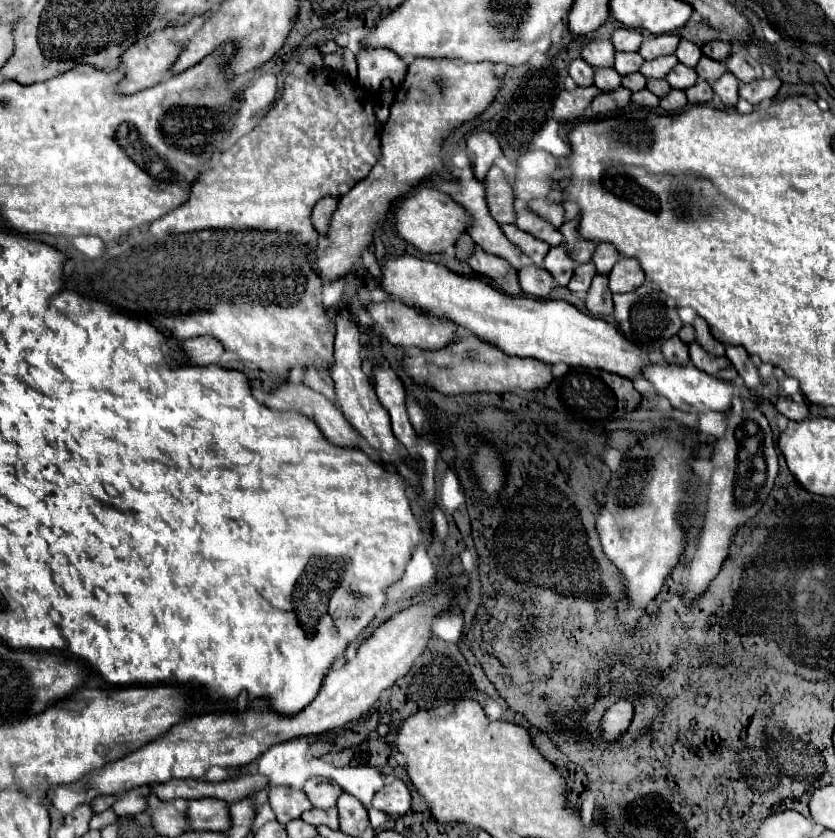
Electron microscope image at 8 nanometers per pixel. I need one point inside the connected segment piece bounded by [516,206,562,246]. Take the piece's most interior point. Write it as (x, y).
(540, 227)

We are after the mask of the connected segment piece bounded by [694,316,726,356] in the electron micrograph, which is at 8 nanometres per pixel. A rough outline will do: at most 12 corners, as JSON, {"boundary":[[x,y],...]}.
{"boundary":[[694,318],[696,342],[714,356],[724,356],[724,344],[712,338],[706,322]]}

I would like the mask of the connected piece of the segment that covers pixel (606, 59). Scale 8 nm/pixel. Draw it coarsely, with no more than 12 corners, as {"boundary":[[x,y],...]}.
{"boundary":[[592,40],[582,58],[592,68],[614,66],[612,42]]}

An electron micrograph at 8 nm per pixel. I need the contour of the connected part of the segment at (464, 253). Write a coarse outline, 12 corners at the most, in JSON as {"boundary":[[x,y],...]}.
{"boundary":[[462,234],[456,244],[456,258],[468,260],[476,244],[468,234]]}

